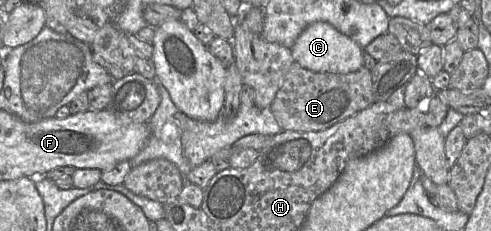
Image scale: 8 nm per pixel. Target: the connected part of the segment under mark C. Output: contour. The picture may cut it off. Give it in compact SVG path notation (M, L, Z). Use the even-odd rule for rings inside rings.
M315 22L306 27L290 49L294 61L313 72L346 74L364 66L364 49L326 22Z

